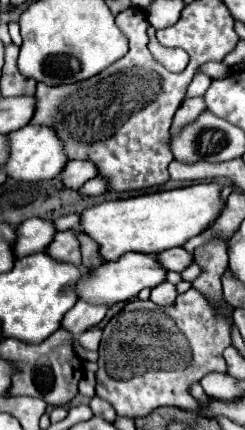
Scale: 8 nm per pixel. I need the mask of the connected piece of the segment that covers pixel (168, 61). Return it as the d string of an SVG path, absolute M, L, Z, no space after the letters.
M153 27L152 31L148 31L148 35L150 37L150 52L164 68L168 68L170 72L182 72L188 66L188 54L182 48L166 48L166 46L158 44Z

